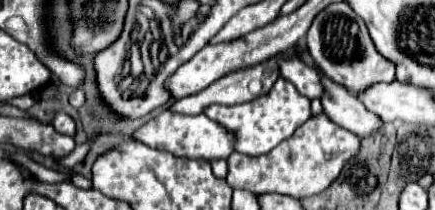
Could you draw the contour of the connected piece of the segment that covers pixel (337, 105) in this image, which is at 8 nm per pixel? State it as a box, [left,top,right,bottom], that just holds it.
[318,70,382,136]

